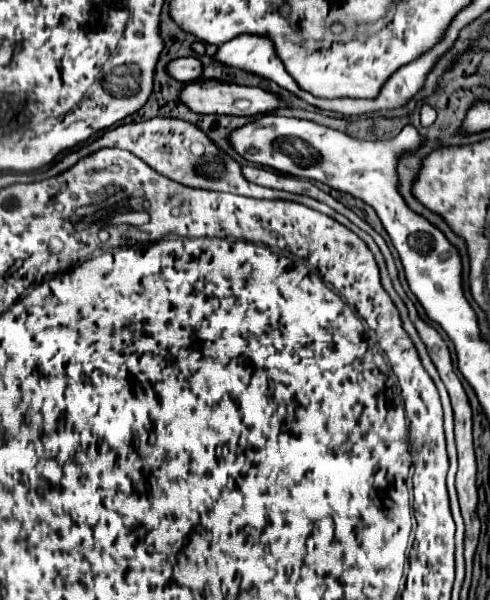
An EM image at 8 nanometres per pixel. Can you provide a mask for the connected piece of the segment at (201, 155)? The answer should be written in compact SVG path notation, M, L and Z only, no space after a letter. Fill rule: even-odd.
M155 117L155 119L149 119L149 121L143 121L143 123L127 123L127 125L119 125L115 129L109 129L105 131L99 139L95 139L93 143L89 145L83 145L81 149L77 151L71 151L67 153L59 163L55 163L49 171L43 171L39 173L39 177L49 177L49 175L57 175L65 169L69 169L71 165L75 165L81 157L89 155L89 153L95 153L97 149L103 149L103 147L119 147L119 149L125 149L125 151L131 151L133 155L137 155L141 161L145 161L153 171L157 171L159 175L171 179L171 181L177 181L181 185L187 185L187 187L197 187L197 189L209 189L209 191L223 191L223 193L233 193L233 195L243 195L243 197L255 197L255 199L289 199L289 201L299 201L311 209L317 209L329 217L333 217L335 221L339 221L341 225L349 227L353 233L357 233L365 243L367 247L371 249L371 253L375 255L379 267L383 267L385 259L379 251L379 247L375 245L375 241L371 239L371 235L367 235L365 231L361 231L357 225L353 225L347 217L339 215L335 209L331 209L329 205L325 203L319 203L315 201L313 197L305 197L305 195L295 195L295 193L285 193L285 191L275 191L275 189L267 189L267 187L261 187L261 185L255 185L255 183L249 183L247 179L243 179L241 175L241 167L237 161L233 161L231 157L223 155L221 151L217 151L217 147L207 139L207 135L197 129L195 125L191 123L185 123L185 121L179 121L179 119L169 119L169 117Z

